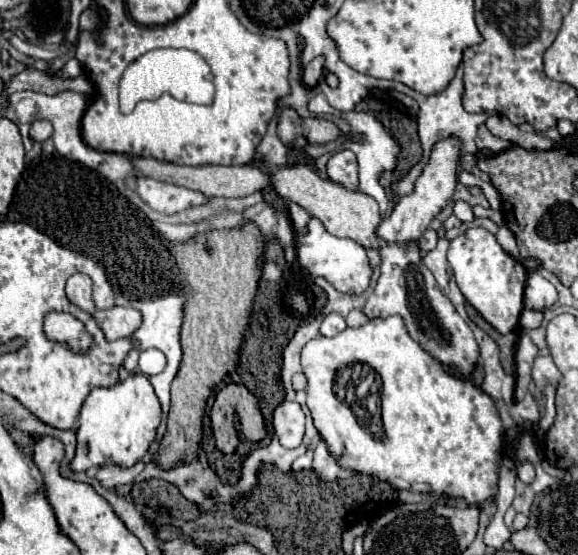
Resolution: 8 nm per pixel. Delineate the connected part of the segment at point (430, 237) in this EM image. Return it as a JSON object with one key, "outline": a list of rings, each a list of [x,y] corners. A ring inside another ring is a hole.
{"outline":[[[427,229],[417,241],[417,247],[423,251],[423,253],[427,253],[427,251],[431,251],[435,245],[437,245],[437,231],[433,231],[433,229]]]}

